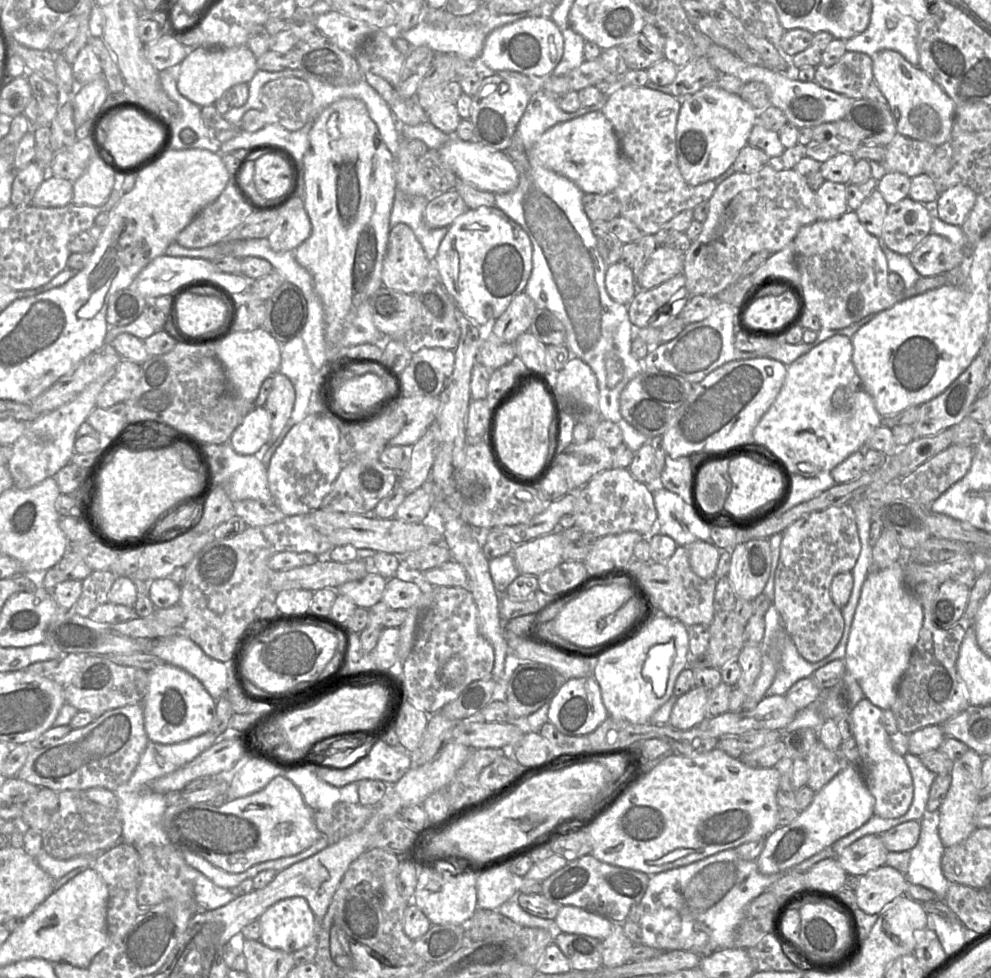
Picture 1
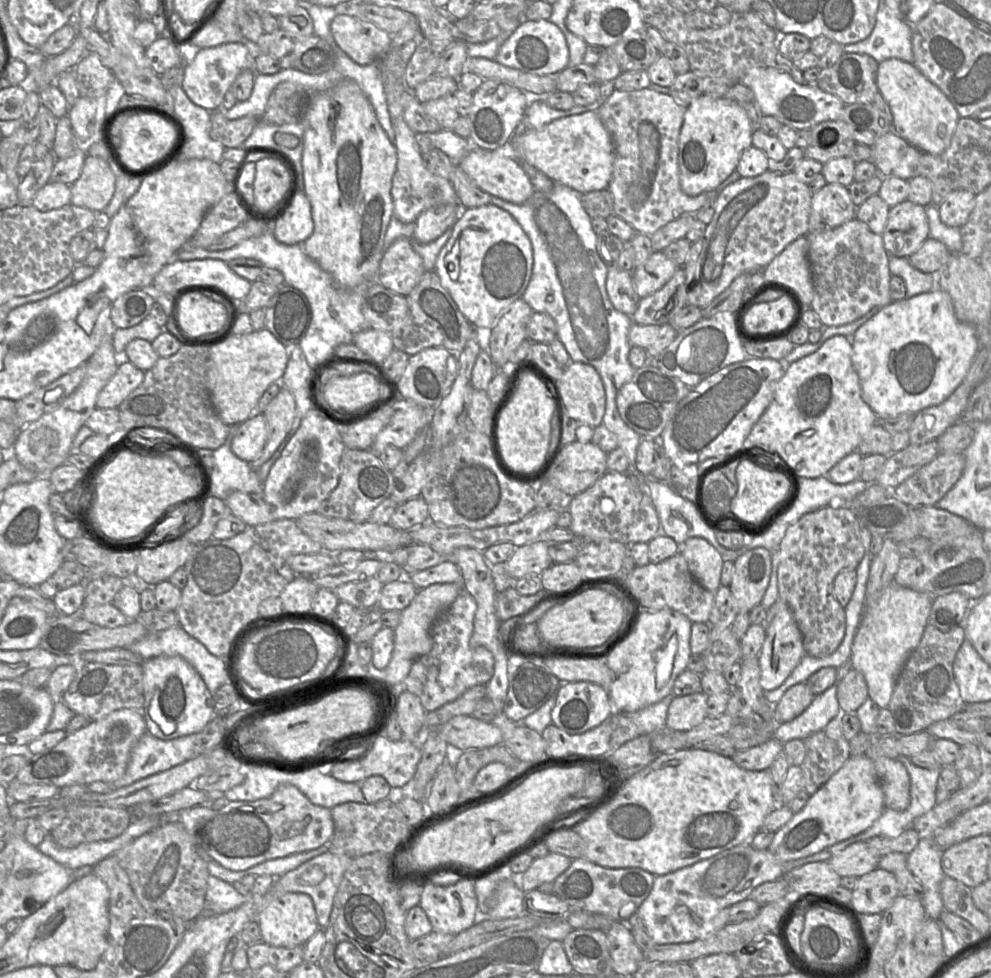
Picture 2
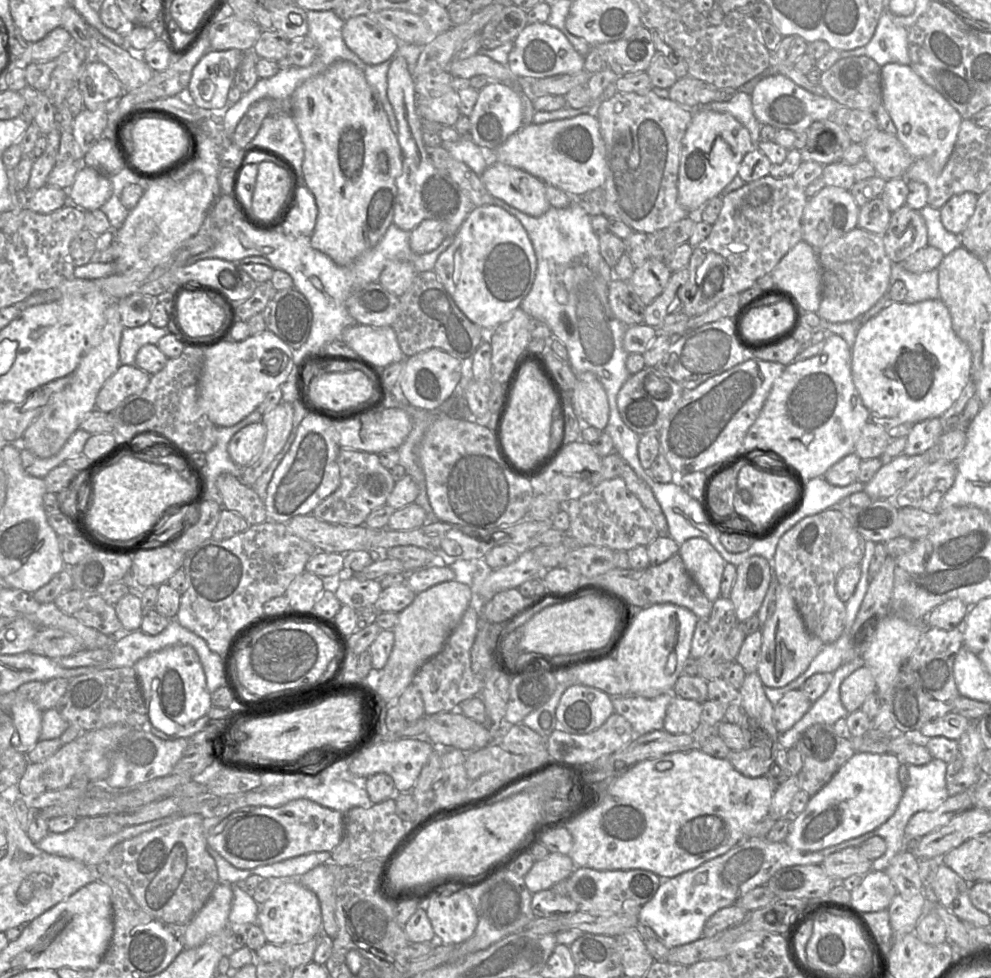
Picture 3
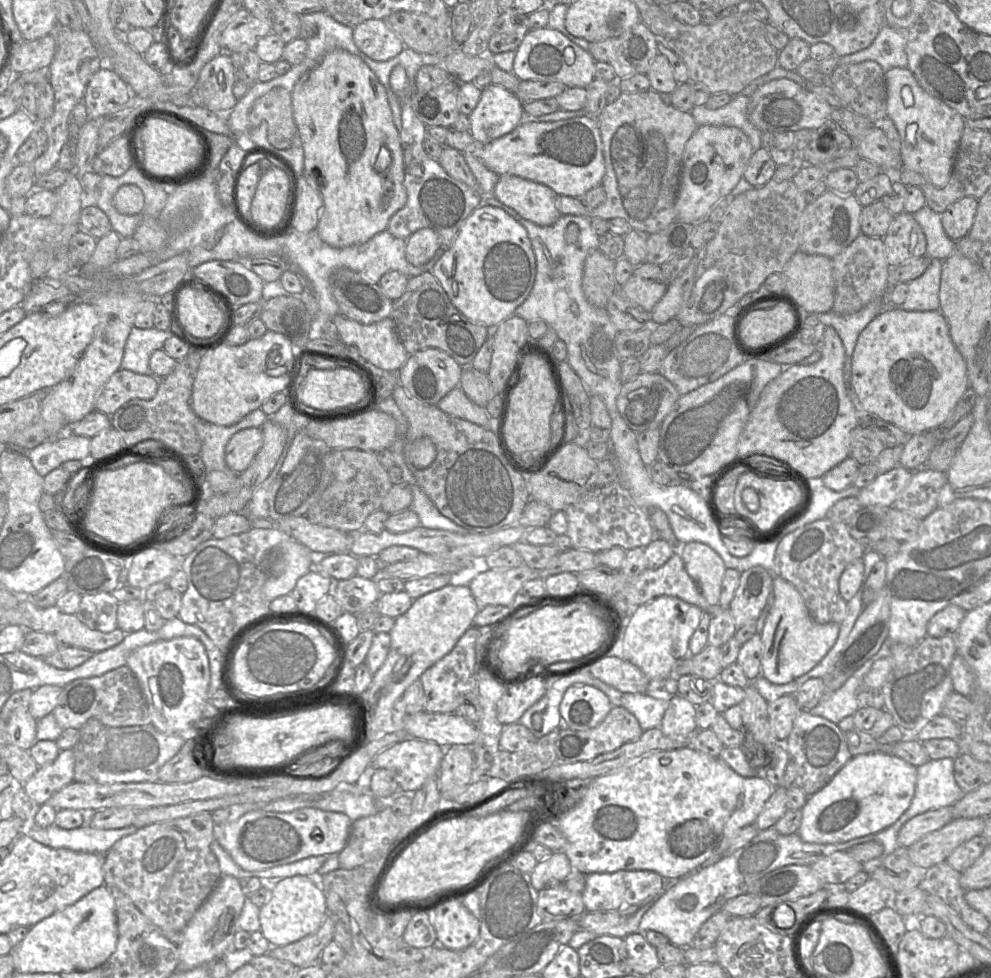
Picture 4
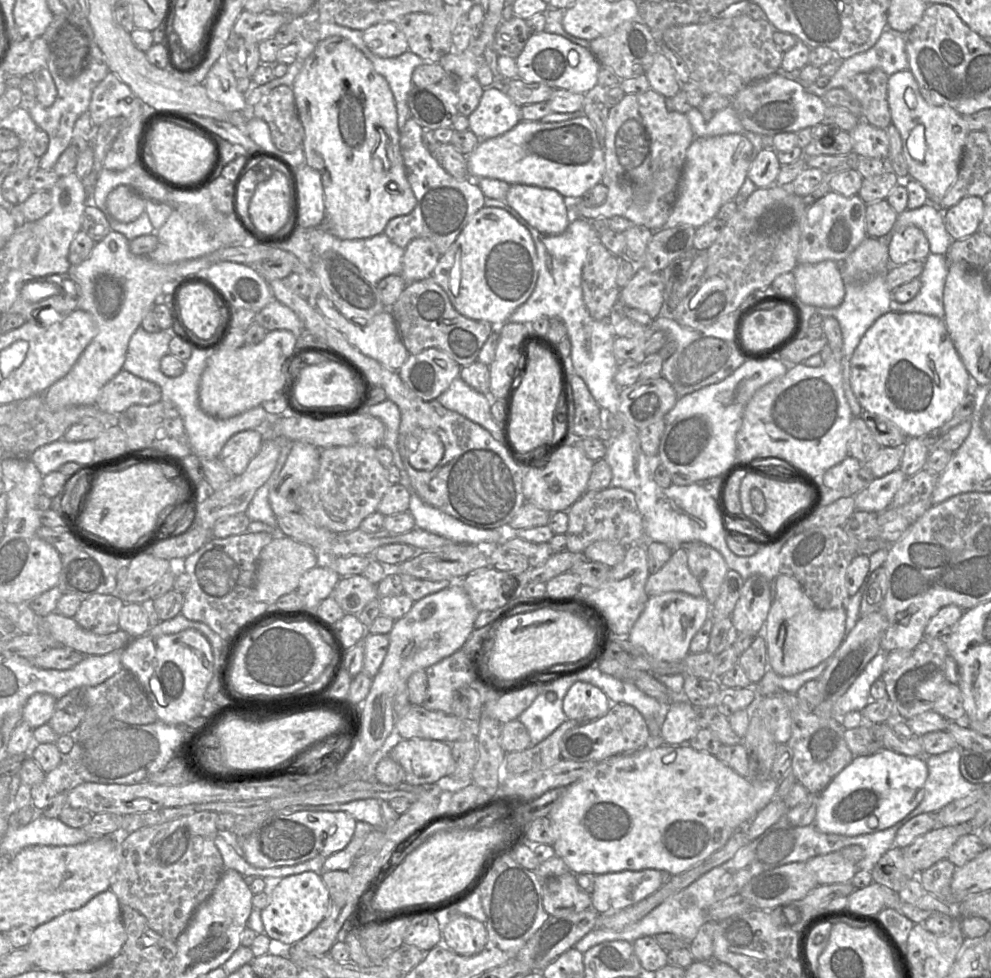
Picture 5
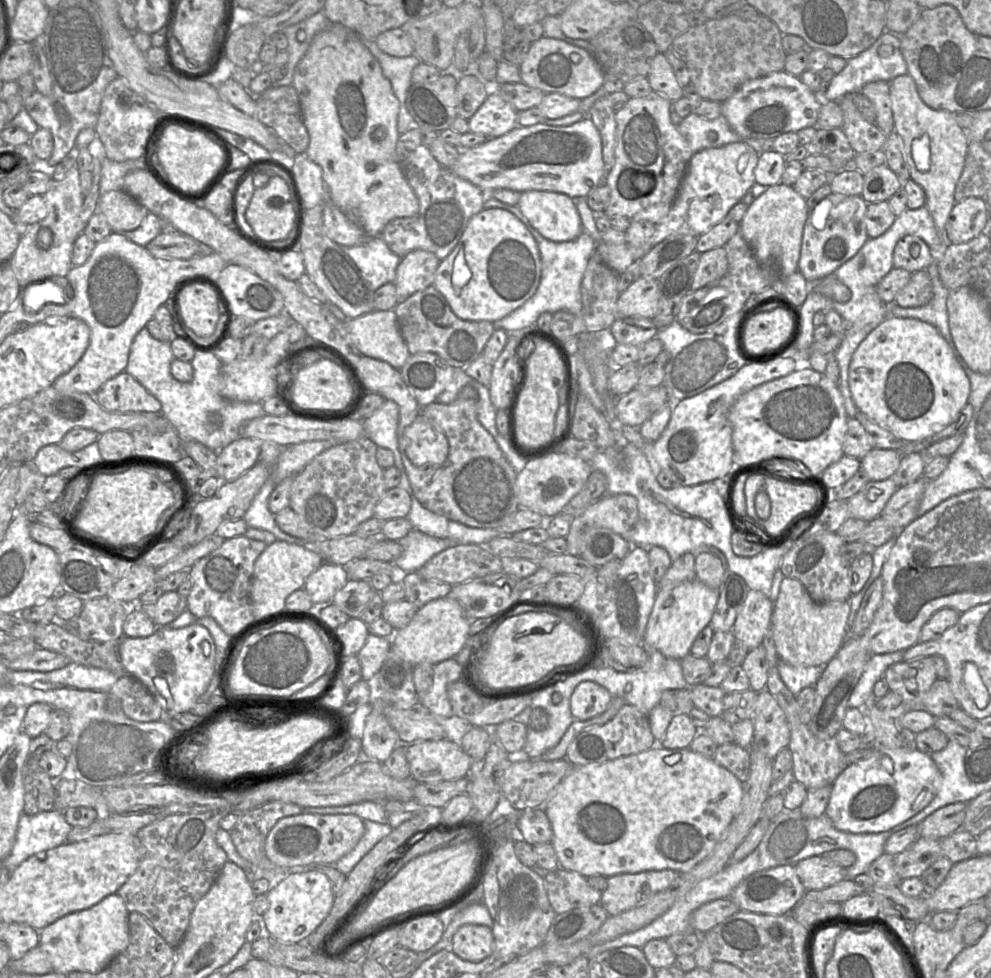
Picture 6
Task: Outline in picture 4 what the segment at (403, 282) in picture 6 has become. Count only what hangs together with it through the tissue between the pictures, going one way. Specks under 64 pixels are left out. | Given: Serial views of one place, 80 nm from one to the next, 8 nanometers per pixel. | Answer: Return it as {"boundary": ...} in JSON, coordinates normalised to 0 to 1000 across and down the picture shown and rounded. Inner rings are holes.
{"boundary":[[[425,233],[410,245],[410,265],[415,271],[425,273],[434,268],[444,254],[445,248],[440,237],[434,233]]]}

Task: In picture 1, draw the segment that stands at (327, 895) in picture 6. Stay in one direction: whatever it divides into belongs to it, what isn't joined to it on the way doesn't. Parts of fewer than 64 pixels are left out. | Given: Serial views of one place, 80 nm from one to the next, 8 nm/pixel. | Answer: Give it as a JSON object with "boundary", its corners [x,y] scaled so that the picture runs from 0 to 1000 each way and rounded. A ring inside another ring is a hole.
{"boundary":[[[306,917],[283,920],[260,940],[261,961],[273,970],[296,974],[320,962],[318,936]]]}

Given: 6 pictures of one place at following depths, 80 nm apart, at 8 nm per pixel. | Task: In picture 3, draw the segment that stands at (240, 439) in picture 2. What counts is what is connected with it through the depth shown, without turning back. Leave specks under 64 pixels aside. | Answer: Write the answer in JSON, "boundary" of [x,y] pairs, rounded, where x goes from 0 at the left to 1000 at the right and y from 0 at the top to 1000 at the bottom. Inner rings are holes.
{"boundary":[[[262,431],[242,439],[230,453],[233,469],[243,479],[252,475],[262,465],[268,447],[268,437]]]}

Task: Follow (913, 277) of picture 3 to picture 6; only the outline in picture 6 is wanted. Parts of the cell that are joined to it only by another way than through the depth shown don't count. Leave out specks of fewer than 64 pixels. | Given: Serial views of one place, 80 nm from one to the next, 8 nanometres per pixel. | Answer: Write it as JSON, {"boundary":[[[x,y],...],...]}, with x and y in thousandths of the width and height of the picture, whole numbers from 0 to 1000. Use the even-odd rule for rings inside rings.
{"boundary":[[[946,266],[939,269],[934,275],[941,294],[940,306],[928,314],[908,314],[901,310],[897,312],[897,322],[909,325],[924,325],[943,333],[949,342],[961,354],[960,340],[958,337],[956,320],[956,303],[958,297],[951,289],[946,272]]]}

